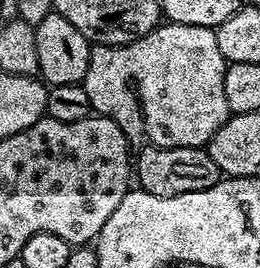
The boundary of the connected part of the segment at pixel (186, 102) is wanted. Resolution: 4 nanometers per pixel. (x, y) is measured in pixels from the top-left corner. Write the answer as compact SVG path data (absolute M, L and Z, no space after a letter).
M165 21L154 31L128 41L118 47L94 46L90 50L83 85L93 111L113 119L133 145L146 140L155 147L209 144L231 114L227 93L223 93L227 64L219 53L216 30Z

